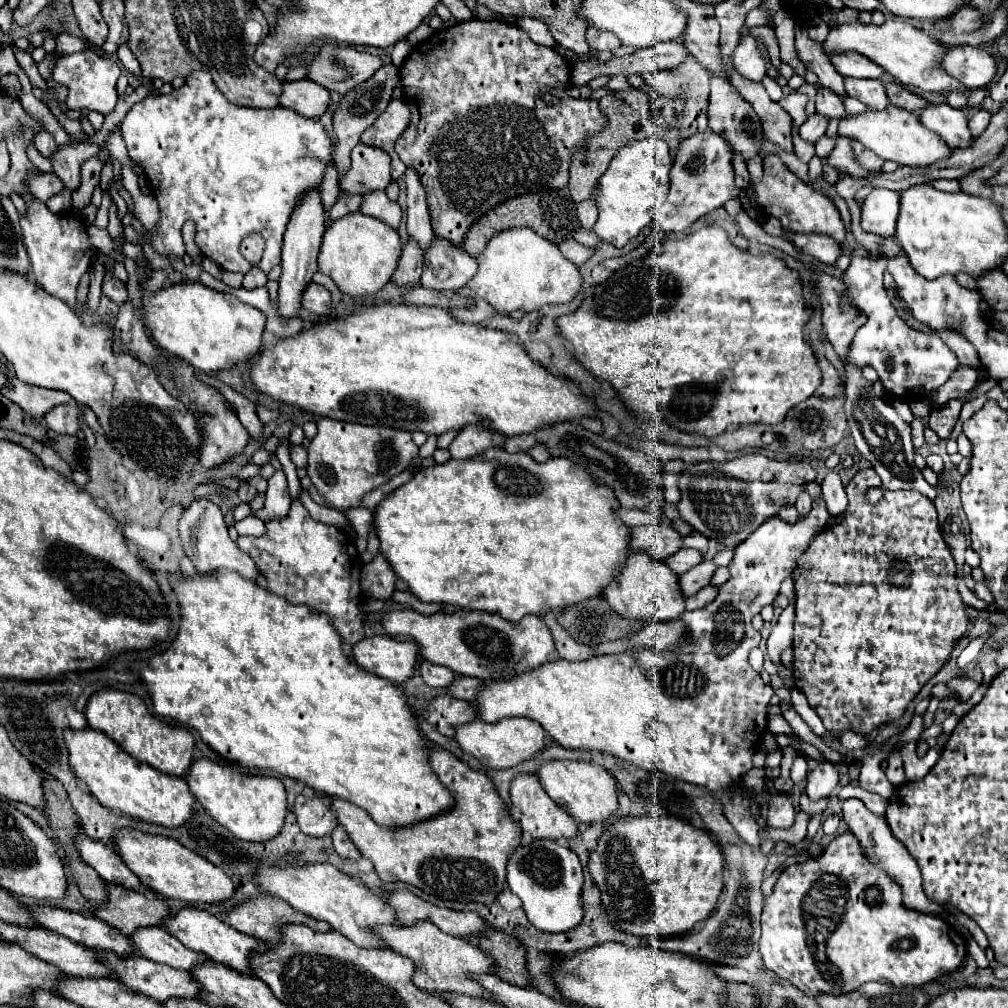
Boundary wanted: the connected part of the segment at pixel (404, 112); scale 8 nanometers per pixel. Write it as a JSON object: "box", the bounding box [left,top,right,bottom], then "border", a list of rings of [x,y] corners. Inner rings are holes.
{"box":[361,98,409,200],"border":[[[393,98],[389,102],[389,106],[385,108],[385,112],[379,114],[375,124],[369,126],[363,132],[363,136],[361,136],[361,142],[385,148],[385,152],[391,156],[391,176],[393,176],[393,182],[385,190],[391,200],[397,200],[397,194],[399,194],[397,180],[407,170],[407,166],[401,162],[397,152],[393,150],[393,144],[399,138],[399,134],[407,128],[407,124],[409,124],[409,108],[407,108],[407,104],[403,100]]]}

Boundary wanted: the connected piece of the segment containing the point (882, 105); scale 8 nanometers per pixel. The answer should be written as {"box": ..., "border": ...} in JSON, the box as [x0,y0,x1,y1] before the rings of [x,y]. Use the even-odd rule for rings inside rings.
{"box":[845,78,889,110],"border":[[[845,78],[845,88],[849,96],[861,100],[869,110],[885,110],[889,106],[889,98],[881,80]]]}

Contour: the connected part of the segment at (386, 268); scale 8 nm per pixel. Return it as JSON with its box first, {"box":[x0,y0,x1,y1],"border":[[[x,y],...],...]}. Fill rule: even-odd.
{"box":[319,212,403,296],"border":[[[355,212],[343,216],[325,230],[321,252],[319,252],[319,272],[331,276],[335,284],[349,296],[365,296],[379,292],[393,276],[403,244],[387,222],[373,216]]]}

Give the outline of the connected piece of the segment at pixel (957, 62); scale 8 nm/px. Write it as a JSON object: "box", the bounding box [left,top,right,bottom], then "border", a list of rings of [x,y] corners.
{"box":[943,44,997,88],"border":[[[965,44],[949,48],[943,68],[947,68],[951,76],[959,76],[969,88],[987,88],[997,74],[997,60],[991,52]]]}

